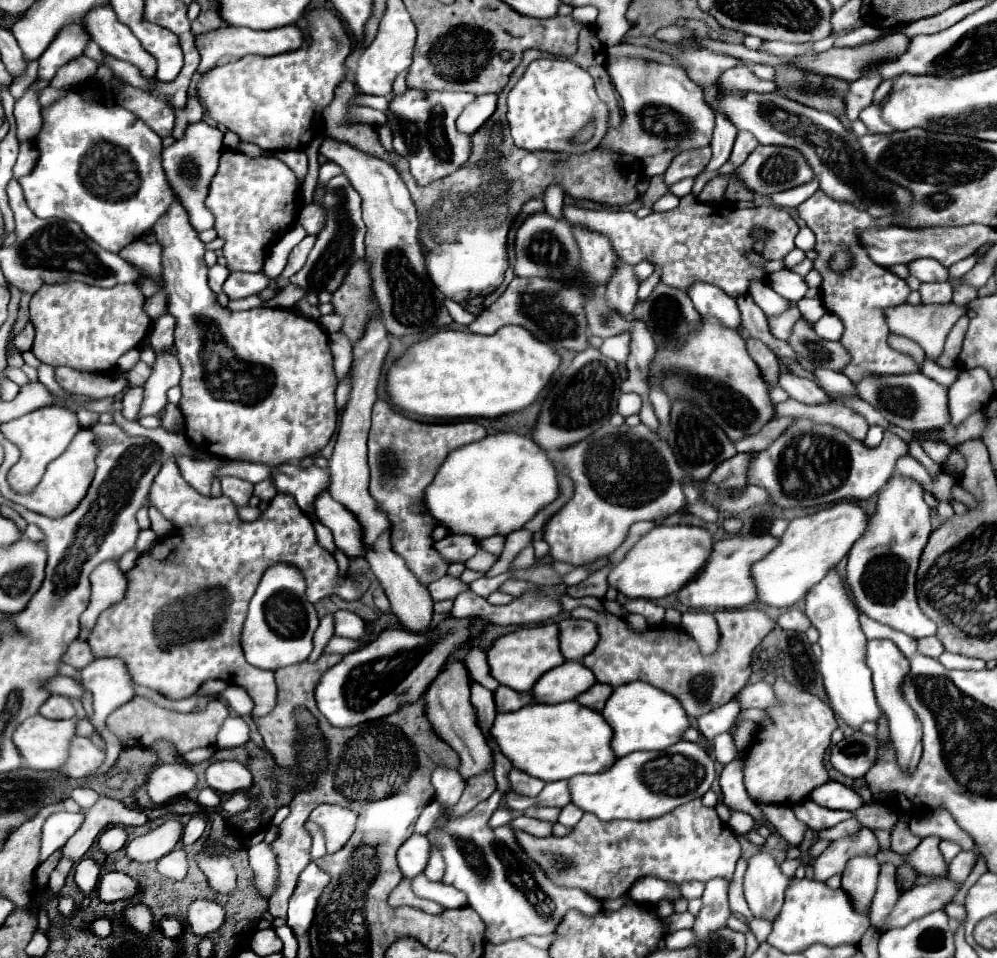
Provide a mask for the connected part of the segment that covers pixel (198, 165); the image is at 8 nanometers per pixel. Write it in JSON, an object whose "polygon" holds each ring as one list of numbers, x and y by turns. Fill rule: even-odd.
{"polygon":[[194,123,186,129,186,135,176,141,174,145,166,147,162,151,162,167,166,171,168,183,170,187,176,191,176,197,180,199,180,203,186,207,188,215,190,215,190,223,196,231,204,231,204,229,212,229,214,225,214,215,204,207,204,199,208,195,208,185,218,169,218,159,222,153,222,133,210,125,210,123]]}

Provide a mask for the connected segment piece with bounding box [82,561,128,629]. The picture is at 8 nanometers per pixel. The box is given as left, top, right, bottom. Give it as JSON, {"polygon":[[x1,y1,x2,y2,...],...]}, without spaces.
{"polygon":[[108,561,104,565,99,565,91,573,89,579,91,583,90,605,86,609,86,621,82,621,82,625,92,629,100,613,124,597,128,581,124,573,120,571,118,561]]}

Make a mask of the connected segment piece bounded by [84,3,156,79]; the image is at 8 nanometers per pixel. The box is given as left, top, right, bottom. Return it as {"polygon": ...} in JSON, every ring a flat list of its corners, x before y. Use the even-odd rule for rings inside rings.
{"polygon":[[110,3,88,11,84,17,84,29,88,29,88,35,104,53,136,65,144,79,152,79,156,75,156,61,148,51,144,51,132,31,118,21]]}

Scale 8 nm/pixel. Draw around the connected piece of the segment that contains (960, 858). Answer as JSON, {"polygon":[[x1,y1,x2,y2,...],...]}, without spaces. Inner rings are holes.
{"polygon":[[962,851,960,855,956,855,950,861,950,865,948,865,948,877,960,887,966,881,966,877,970,875,972,867,974,867,974,853]]}

